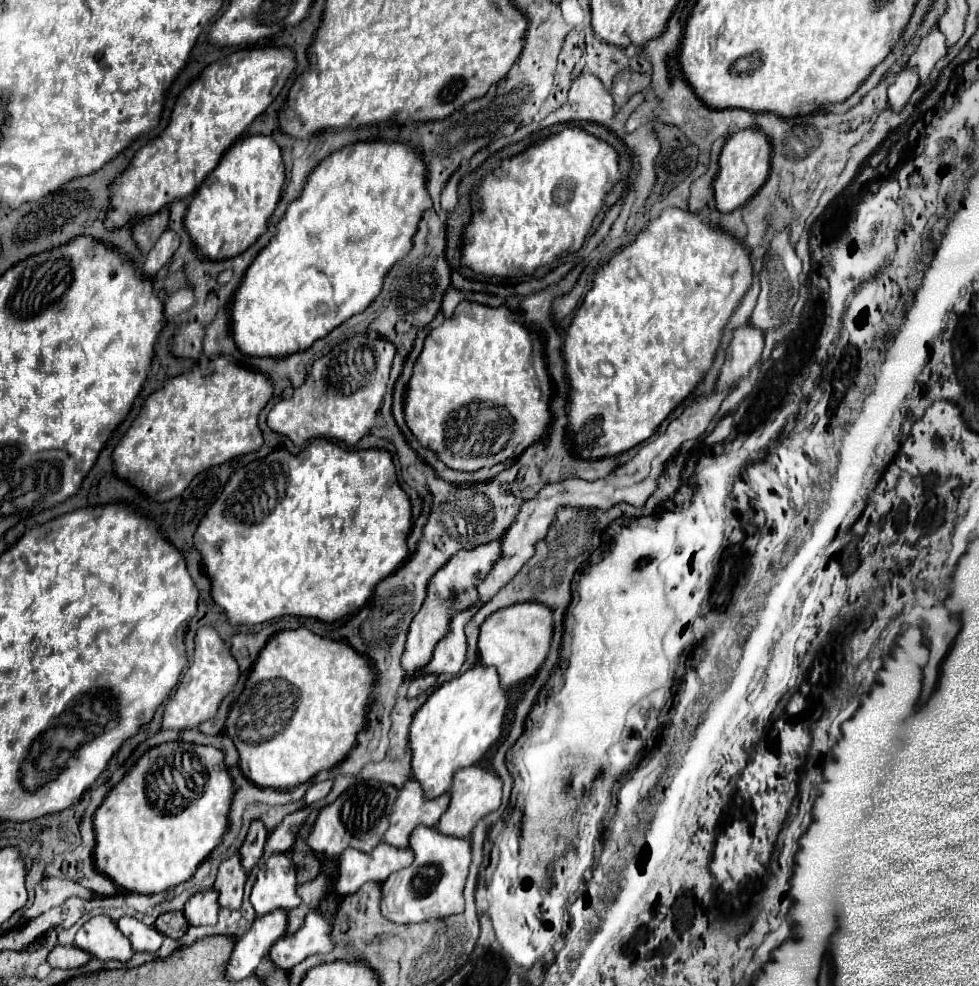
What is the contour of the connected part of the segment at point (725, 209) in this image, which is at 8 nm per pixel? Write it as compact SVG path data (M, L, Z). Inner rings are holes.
M742 129L734 133L720 153L720 171L712 183L716 207L722 213L730 213L742 207L766 183L768 175L770 175L770 141L766 141L766 133L758 129Z

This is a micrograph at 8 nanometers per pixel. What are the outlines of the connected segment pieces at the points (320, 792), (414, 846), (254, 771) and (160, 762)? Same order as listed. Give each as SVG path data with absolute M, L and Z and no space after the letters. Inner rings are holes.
M332 781L314 783L314 785L312 785L312 787L306 791L306 795L304 795L304 805L312 805L314 801L320 801L320 799L324 799L324 797L328 795L330 787L332 787Z
M418 825L410 835L410 849L414 851L414 863L392 873L382 883L382 915L394 923L414 923L460 913L464 909L466 873L472 861L470 841Z
M308 629L280 631L260 651L242 695L232 703L226 719L226 735L240 753L242 773L258 787L288 791L310 781L320 771L330 771L346 759L358 733L366 727L370 689L374 683L372 665L346 641L332 641Z
M176 741L176 743L162 743L158 747L148 749L140 761L134 765L134 769L106 795L104 803L98 807L96 815L94 815L94 833L96 833L96 849L94 849L94 861L96 861L96 869L100 873L104 873L106 877L110 877L118 887L134 891L134 893L144 893L144 895L152 895L152 893L162 893L168 889L174 889L176 885L188 881L198 865L222 843L222 835L228 829L228 813L230 813L230 801L234 797L234 783L230 781L230 773L226 773L226 763L224 763L224 755L220 753L220 749L216 747L206 747L206 745L196 745L196 743L184 743L184 741Z

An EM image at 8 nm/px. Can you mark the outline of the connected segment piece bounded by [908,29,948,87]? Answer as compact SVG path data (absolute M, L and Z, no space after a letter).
M932 29L932 33L920 41L920 47L918 47L918 51L910 57L908 67L918 73L922 87L926 87L926 85L930 83L930 71L934 69L934 65L936 65L946 53L948 53L948 49L946 49L944 35L942 35L938 29Z

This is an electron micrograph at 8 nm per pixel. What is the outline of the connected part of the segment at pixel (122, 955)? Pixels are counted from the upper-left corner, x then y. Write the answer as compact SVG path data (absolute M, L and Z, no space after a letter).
M98 915L84 923L82 929L76 933L74 945L78 949L86 949L86 953L100 961L116 959L124 963L134 955L126 937L118 933L116 923L104 915Z

